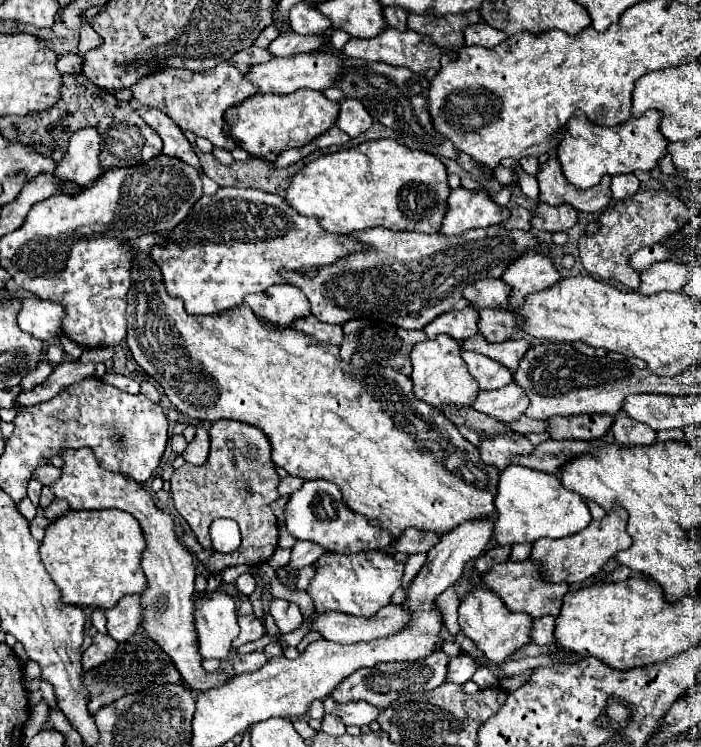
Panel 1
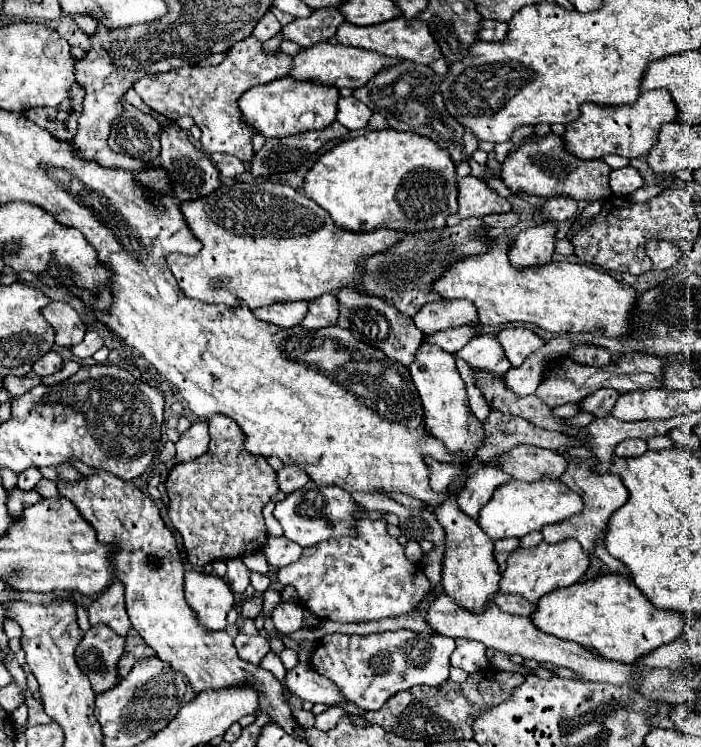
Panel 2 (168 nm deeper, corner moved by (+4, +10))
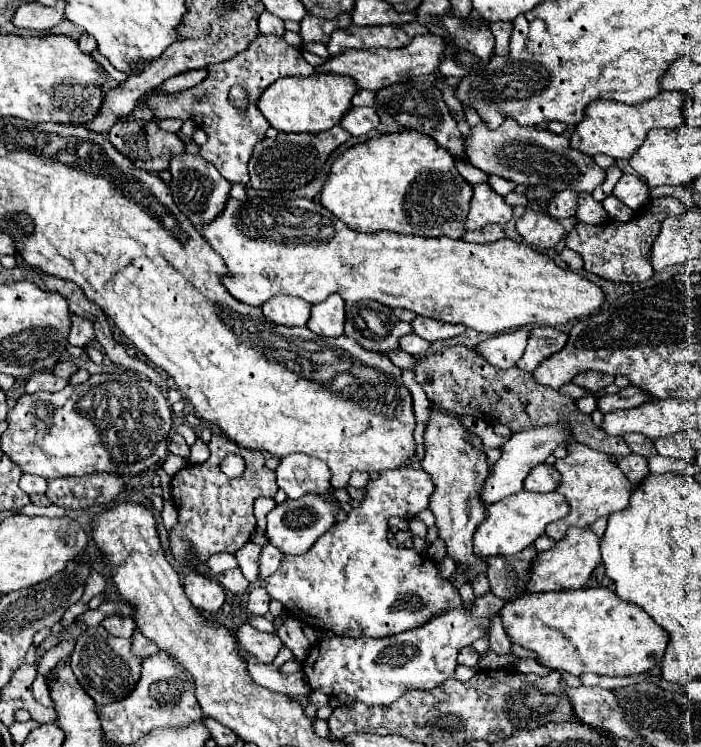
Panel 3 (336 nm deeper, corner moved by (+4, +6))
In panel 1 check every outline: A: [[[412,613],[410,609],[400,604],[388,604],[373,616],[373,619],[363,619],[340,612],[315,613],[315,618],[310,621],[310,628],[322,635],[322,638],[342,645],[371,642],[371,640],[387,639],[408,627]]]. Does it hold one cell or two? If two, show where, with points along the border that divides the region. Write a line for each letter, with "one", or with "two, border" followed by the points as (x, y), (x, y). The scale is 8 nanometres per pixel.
A: one

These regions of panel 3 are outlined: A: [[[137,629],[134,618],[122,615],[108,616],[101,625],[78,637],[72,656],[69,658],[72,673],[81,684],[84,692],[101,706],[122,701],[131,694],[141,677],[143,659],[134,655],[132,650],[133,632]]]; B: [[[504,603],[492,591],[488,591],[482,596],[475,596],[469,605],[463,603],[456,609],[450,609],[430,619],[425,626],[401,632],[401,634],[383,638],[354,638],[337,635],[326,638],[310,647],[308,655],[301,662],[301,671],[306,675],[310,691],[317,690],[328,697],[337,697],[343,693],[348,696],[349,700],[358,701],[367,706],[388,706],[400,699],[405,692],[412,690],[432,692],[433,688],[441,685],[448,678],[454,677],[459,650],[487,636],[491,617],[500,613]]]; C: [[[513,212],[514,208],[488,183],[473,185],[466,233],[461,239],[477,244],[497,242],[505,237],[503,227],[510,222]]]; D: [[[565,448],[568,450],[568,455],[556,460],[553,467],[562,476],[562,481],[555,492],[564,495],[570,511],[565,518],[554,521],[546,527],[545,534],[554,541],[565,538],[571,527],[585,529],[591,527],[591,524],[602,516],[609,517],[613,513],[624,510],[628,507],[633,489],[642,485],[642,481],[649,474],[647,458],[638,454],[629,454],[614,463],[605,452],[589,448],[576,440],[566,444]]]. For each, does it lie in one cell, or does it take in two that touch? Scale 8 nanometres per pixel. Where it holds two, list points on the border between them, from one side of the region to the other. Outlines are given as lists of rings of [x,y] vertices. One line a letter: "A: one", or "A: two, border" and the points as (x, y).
A: two, border (101, 624), (112, 635), (130, 637)
B: one
C: two, border (502, 227), (498, 223), (489, 223), (479, 229), (468, 229), (466, 231)
D: two, border (617, 463), (617, 466), (633, 488)

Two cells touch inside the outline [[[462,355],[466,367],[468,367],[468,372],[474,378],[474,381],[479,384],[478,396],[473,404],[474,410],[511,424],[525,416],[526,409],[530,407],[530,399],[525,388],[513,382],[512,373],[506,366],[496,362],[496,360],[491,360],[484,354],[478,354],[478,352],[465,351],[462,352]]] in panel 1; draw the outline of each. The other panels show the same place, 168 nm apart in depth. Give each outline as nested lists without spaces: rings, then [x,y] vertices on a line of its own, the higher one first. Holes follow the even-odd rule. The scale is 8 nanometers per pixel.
[[[473,351],[462,352],[462,355],[466,367],[468,367],[468,372],[474,378],[474,381],[479,384],[479,389],[497,390],[513,381],[511,371],[500,362]]]
[[[513,381],[497,390],[479,389],[473,404],[474,410],[511,424],[525,416],[529,407],[530,399],[525,388]]]

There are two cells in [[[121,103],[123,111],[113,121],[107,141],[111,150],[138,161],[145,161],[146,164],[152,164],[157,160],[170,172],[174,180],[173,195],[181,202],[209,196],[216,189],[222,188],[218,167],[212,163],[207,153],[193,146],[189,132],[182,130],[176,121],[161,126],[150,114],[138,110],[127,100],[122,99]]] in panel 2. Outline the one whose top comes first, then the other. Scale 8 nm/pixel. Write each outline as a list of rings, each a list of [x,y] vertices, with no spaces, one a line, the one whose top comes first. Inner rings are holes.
[[[122,99],[121,103],[123,111],[111,125],[108,146],[114,152],[145,161],[146,164],[156,162],[161,151],[161,125],[127,100]]]
[[[176,121],[161,127],[159,138],[161,151],[157,162],[170,172],[171,178],[174,180],[173,195],[181,202],[185,202],[209,196],[216,189],[222,188],[218,167],[212,163],[212,159],[207,153],[199,151],[193,146],[189,132],[182,130]]]

